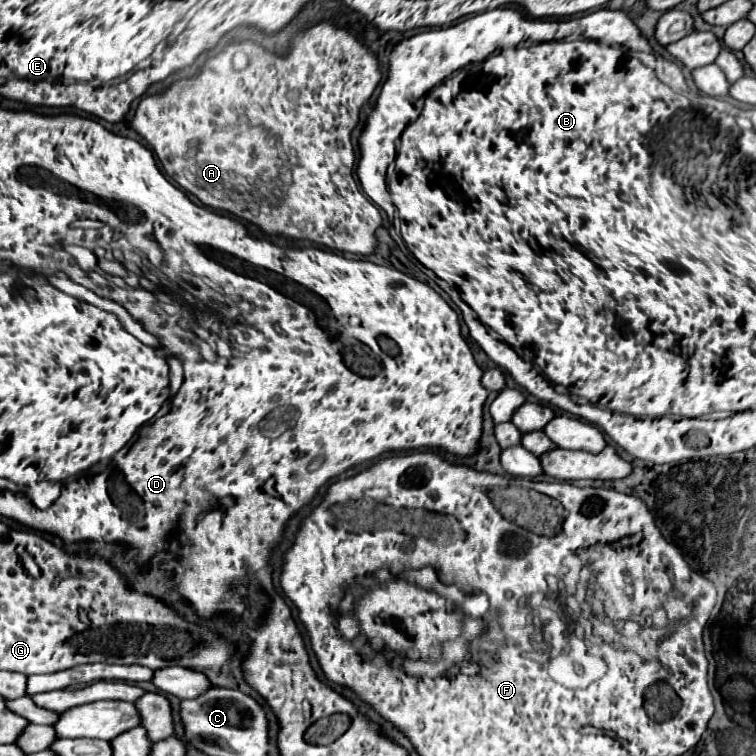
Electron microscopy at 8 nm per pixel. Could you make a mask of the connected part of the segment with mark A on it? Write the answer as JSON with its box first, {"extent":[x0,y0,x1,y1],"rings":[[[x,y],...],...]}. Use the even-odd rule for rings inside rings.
{"extent":[131,21,383,255],"rings":[[[325,21],[325,23],[319,23],[319,25],[315,25],[315,27],[313,27],[313,29],[309,29],[309,31],[305,31],[305,33],[303,33],[303,35],[299,35],[299,37],[297,37],[297,39],[295,39],[295,43],[293,43],[293,47],[291,47],[291,53],[289,53],[289,57],[285,57],[285,59],[283,59],[283,57],[273,57],[273,53],[267,53],[267,51],[265,51],[265,53],[263,53],[263,49],[261,49],[261,47],[259,47],[259,45],[257,45],[257,43],[251,43],[251,41],[247,41],[247,43],[231,43],[231,45],[227,45],[227,47],[225,47],[225,51],[223,51],[223,53],[221,53],[221,55],[219,55],[219,59],[217,59],[217,61],[215,61],[215,63],[213,63],[213,61],[209,61],[209,63],[207,63],[207,65],[205,65],[205,64],[204,64],[204,65],[203,65],[203,67],[202,67],[202,68],[201,68],[201,69],[203,69],[203,73],[201,73],[201,75],[199,75],[199,79],[197,79],[197,81],[199,81],[199,83],[197,83],[197,89],[195,89],[195,87],[193,87],[193,85],[191,85],[191,81],[187,81],[187,79],[193,79],[193,77],[191,77],[191,78],[185,78],[185,79],[181,79],[181,80],[178,80],[178,81],[176,81],[176,82],[174,82],[174,83],[173,83],[173,84],[172,84],[172,85],[171,85],[171,86],[170,86],[170,87],[169,87],[169,88],[168,88],[168,89],[167,89],[167,90],[166,90],[166,91],[165,91],[165,93],[163,93],[163,95],[153,95],[153,97],[143,97],[143,99],[141,99],[141,103],[139,103],[139,107],[137,107],[137,111],[135,111],[135,117],[133,117],[133,121],[131,121],[131,125],[133,125],[133,129],[135,129],[135,131],[137,131],[137,133],[139,133],[139,135],[141,135],[141,137],[143,137],[143,139],[145,139],[145,141],[147,141],[147,143],[149,143],[149,145],[151,145],[151,147],[153,147],[153,151],[155,151],[155,153],[157,153],[157,157],[159,157],[159,161],[161,161],[161,165],[163,165],[163,169],[165,169],[165,173],[167,173],[167,175],[169,175],[169,177],[171,177],[171,179],[173,179],[173,181],[175,181],[175,183],[177,183],[177,185],[179,185],[179,187],[181,187],[181,189],[185,189],[185,191],[187,191],[187,193],[191,193],[191,195],[195,195],[195,197],[197,197],[197,199],[201,199],[201,201],[203,201],[203,203],[205,203],[205,205],[207,205],[207,207],[213,207],[213,209],[225,209],[225,211],[231,211],[231,213],[235,213],[235,215],[237,215],[237,217],[241,217],[241,219],[245,219],[245,221],[249,221],[249,223],[255,223],[255,225],[257,225],[257,227],[261,227],[261,229],[263,229],[263,231],[265,231],[265,233],[267,233],[267,235],[283,235],[283,237],[291,237],[291,239],[307,239],[307,241],[315,241],[315,243],[319,243],[319,245],[325,245],[325,247],[329,247],[329,249],[337,249],[337,251],[343,251],[343,253],[345,253],[345,251],[349,251],[349,253],[359,253],[359,255],[369,255],[369,253],[373,253],[373,251],[375,251],[375,247],[377,247],[377,241],[375,241],[375,229],[377,229],[377,227],[379,227],[379,225],[381,225],[381,215],[379,215],[379,209],[377,209],[377,207],[375,207],[375,205],[373,205],[373,203],[371,203],[371,201],[369,201],[369,199],[367,199],[367,197],[365,197],[365,195],[363,195],[363,193],[359,193],[359,189],[357,189],[357,183],[355,183],[355,179],[353,179],[353,165],[355,165],[355,151],[353,151],[353,145],[351,145],[351,131],[353,131],[353,127],[355,127],[355,125],[357,125],[357,121],[359,121],[359,109],[361,109],[361,105],[365,105],[365,103],[367,103],[367,99],[369,99],[369,97],[371,97],[371,93],[373,93],[373,91],[375,91],[375,87],[377,87],[377,83],[379,83],[379,81],[381,81],[381,77],[383,77],[383,71],[381,71],[381,67],[379,67],[379,59],[377,59],[377,57],[375,57],[375,53],[371,53],[371,51],[369,51],[369,49],[367,49],[367,47],[365,47],[365,45],[363,45],[363,43],[361,43],[361,41],[359,41],[359,39],[357,39],[357,37],[353,37],[353,35],[351,35],[351,33],[349,33],[349,31],[345,31],[345,29],[335,29],[335,27],[333,27],[333,25],[331,25],[331,23],[327,23],[327,21]],[[291,153],[295,153],[295,157],[297,157],[297,163],[291,163]]]}

